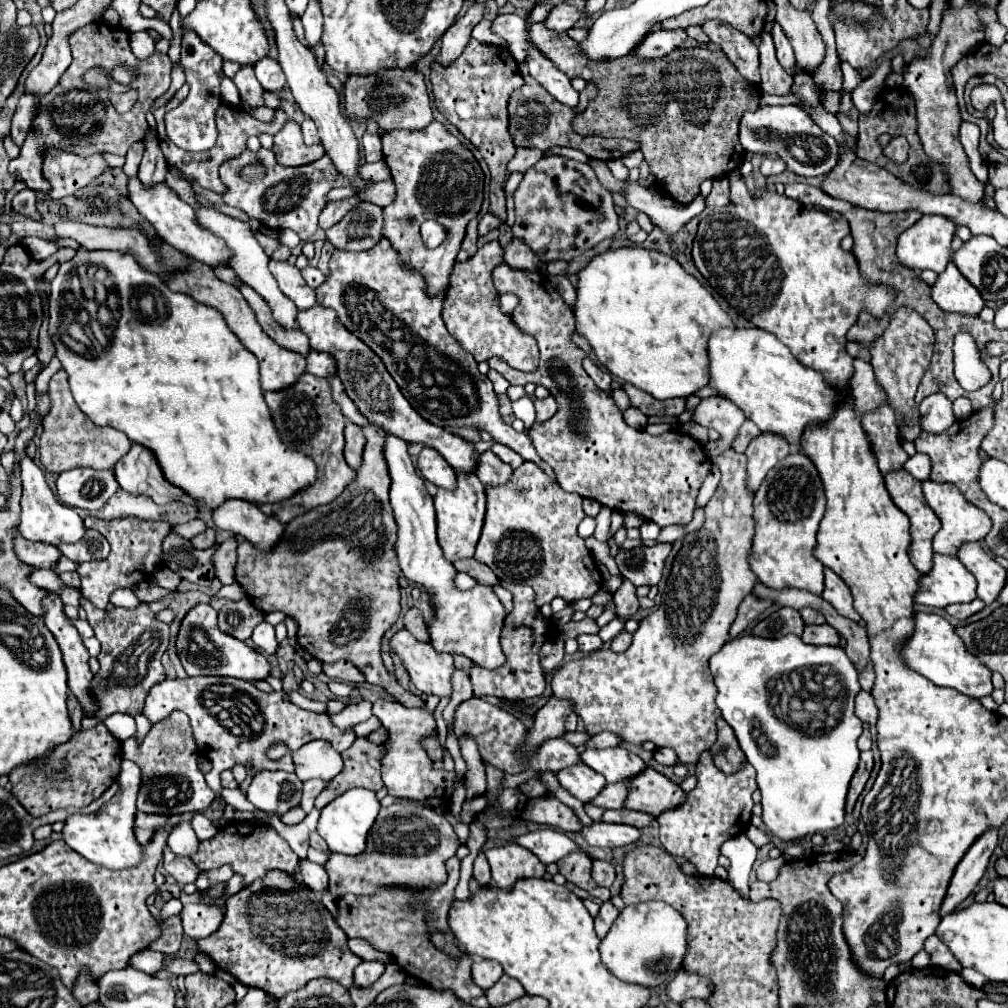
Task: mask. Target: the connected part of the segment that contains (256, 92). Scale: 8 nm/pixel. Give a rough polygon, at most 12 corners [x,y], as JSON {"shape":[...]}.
{"shape":[[242,66],[234,76],[242,104],[264,106],[262,86],[252,66]]}

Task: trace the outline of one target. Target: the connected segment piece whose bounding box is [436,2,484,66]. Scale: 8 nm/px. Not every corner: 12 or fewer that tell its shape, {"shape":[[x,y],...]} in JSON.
{"shape":[[476,2],[442,36],[436,56],[450,66],[470,42],[472,28],[480,22],[484,4]]}

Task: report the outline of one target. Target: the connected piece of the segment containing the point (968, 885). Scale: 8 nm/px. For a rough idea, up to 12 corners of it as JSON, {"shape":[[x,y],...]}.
{"shape":[[992,828],[970,846],[950,880],[940,916],[974,892],[998,842]]}

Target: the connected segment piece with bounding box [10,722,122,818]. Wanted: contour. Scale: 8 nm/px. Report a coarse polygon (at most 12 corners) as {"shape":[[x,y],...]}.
{"shape":[[100,722],[44,766],[10,774],[32,816],[84,808],[116,780],[122,744]]}

